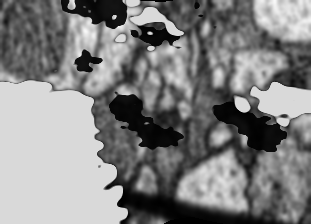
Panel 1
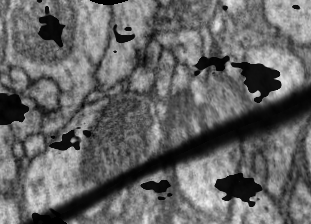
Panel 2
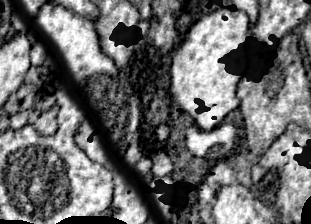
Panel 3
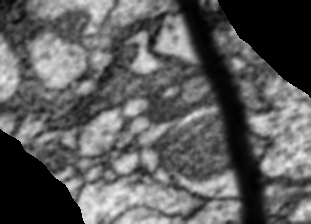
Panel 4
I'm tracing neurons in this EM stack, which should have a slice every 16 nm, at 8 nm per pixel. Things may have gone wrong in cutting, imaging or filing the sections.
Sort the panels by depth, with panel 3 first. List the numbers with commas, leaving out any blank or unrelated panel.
3, 4, 2, 1

